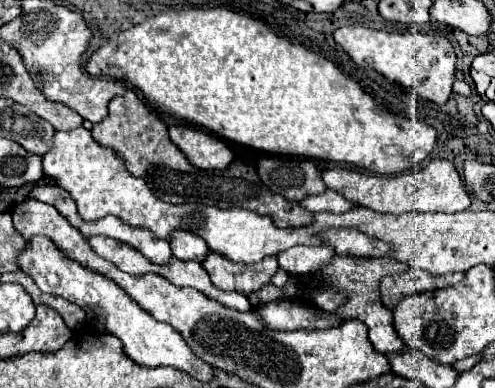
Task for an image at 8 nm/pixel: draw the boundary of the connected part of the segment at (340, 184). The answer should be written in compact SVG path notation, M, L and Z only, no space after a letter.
M432 160L428 166L414 174L398 176L374 176L348 168L330 168L322 174L322 180L328 188L336 190L352 204L372 208L376 212L464 212L472 206L458 170L448 160Z

